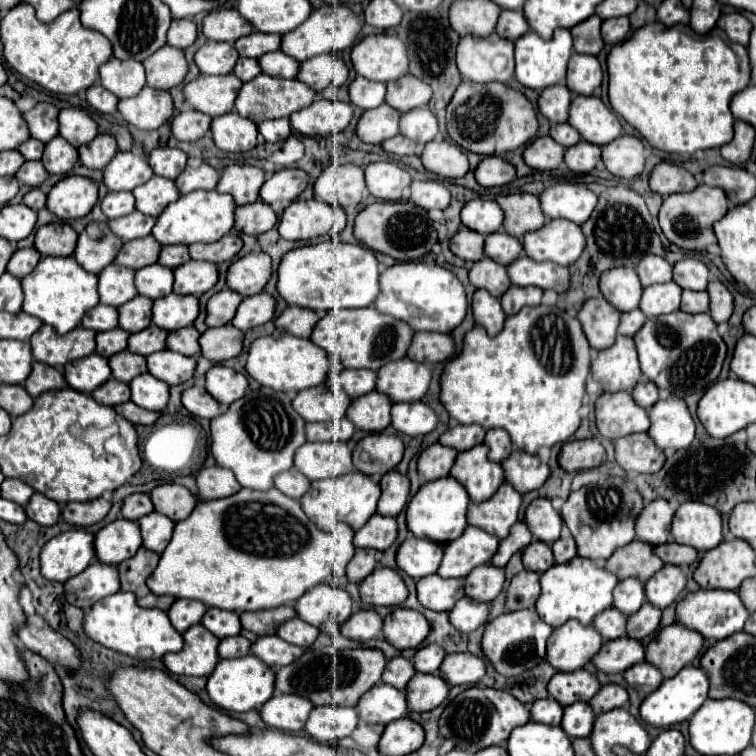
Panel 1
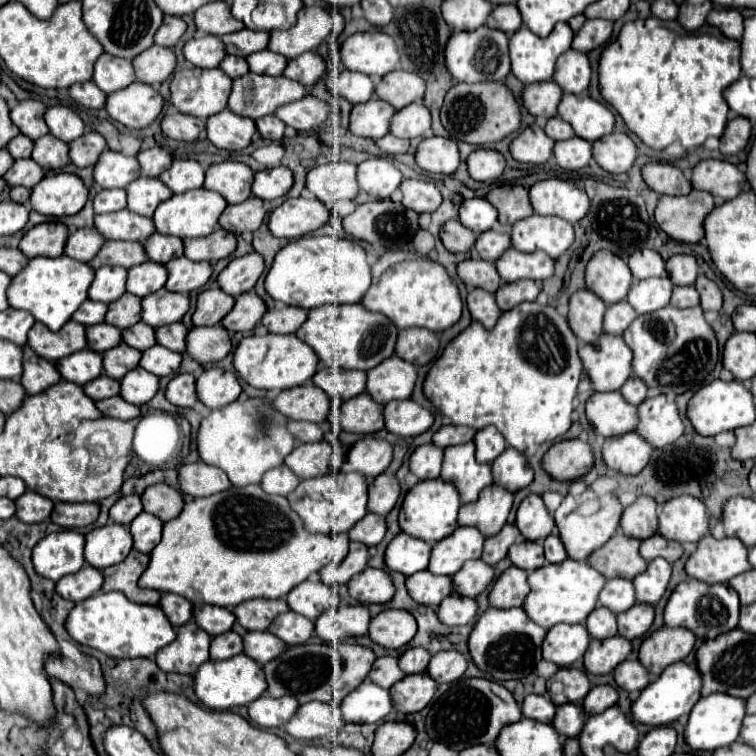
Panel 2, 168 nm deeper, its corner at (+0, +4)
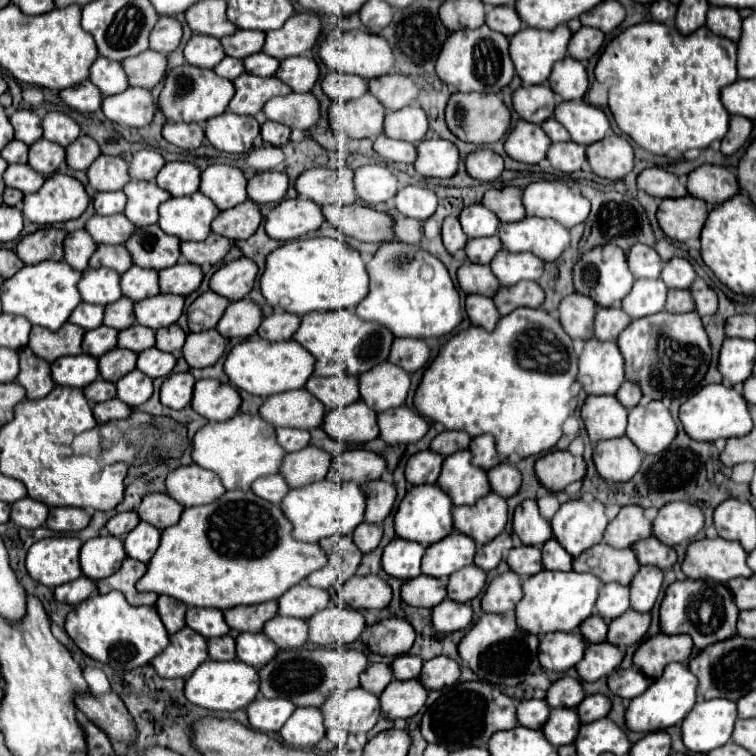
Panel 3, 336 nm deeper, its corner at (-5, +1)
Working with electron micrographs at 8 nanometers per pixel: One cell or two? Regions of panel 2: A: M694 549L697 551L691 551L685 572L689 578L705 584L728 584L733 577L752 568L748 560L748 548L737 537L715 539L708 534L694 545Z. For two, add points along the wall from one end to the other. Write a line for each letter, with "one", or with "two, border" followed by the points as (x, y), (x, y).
A: one

